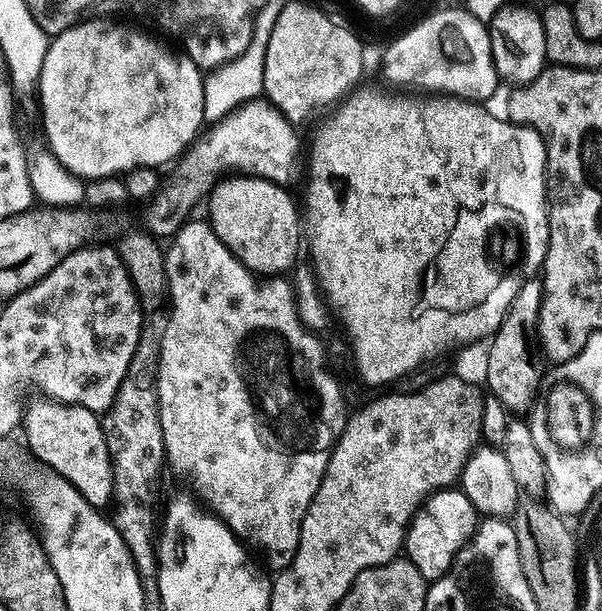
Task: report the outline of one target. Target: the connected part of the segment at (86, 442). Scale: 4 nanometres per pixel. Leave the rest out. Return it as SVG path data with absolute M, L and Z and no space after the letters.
M49 397L43 403L29 403L24 407L20 427L26 430L24 442L31 453L44 465L56 469L60 477L69 481L92 506L102 509L111 502L114 492L114 478L110 454L104 441L102 420L95 412L75 403L60 403Z

